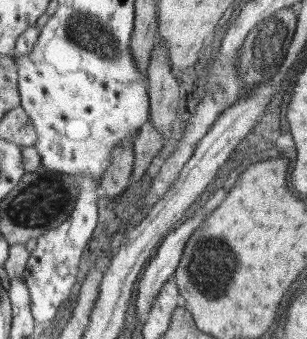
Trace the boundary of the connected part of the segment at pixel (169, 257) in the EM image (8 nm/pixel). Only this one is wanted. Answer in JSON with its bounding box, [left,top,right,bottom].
[136,217,203,319]

